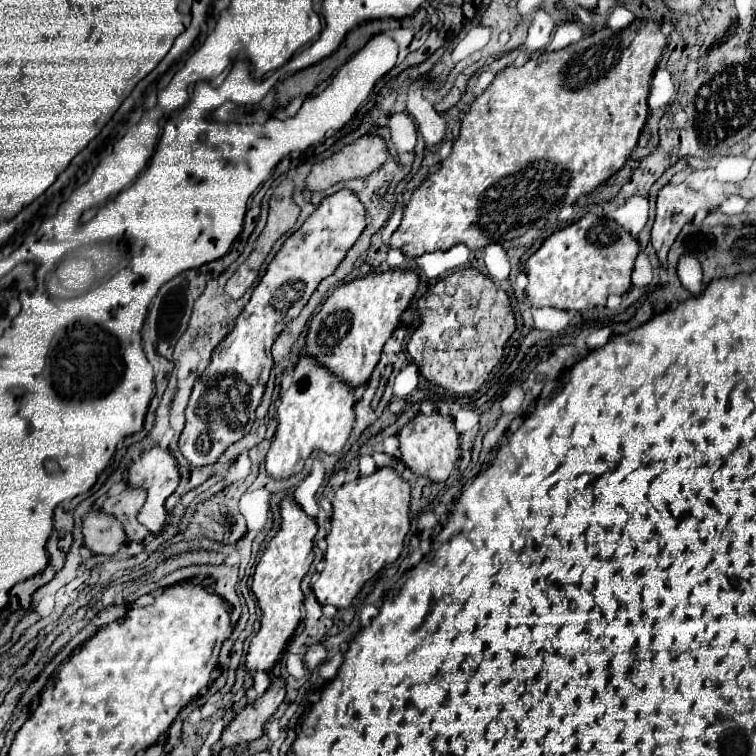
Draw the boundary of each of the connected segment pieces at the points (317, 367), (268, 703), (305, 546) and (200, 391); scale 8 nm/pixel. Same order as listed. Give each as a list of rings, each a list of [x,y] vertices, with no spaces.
[[[302,354],[292,372],[292,386],[282,394],[276,408],[278,428],[266,454],[268,474],[272,478],[288,478],[302,470],[304,460],[314,450],[322,450],[326,454],[340,452],[356,420],[354,404],[354,390],[344,380],[336,378],[336,374],[332,374],[312,356]]]
[[[278,678],[264,696],[254,700],[252,704],[246,704],[234,720],[222,730],[220,740],[212,746],[212,752],[220,752],[224,748],[238,746],[242,742],[254,742],[262,736],[264,724],[272,718],[276,708],[282,704],[286,696],[286,680]]]
[[[286,496],[280,504],[282,524],[280,532],[266,544],[264,554],[256,566],[252,590],[258,598],[258,606],[262,610],[260,632],[252,638],[250,650],[246,656],[246,668],[252,678],[254,670],[272,670],[276,660],[284,654],[284,648],[302,620],[302,590],[300,582],[308,574],[310,564],[314,560],[314,536],[318,532],[318,524],[312,516],[308,516],[292,496]]]
[[[342,188],[332,196],[326,196],[312,216],[286,238],[274,260],[268,264],[266,274],[252,290],[250,302],[236,318],[234,328],[216,346],[208,368],[192,388],[186,406],[186,426],[178,442],[192,466],[214,464],[230,444],[250,432],[272,370],[272,342],[284,326],[300,314],[320,280],[338,268],[364,228],[366,210],[362,202],[352,190]]]

